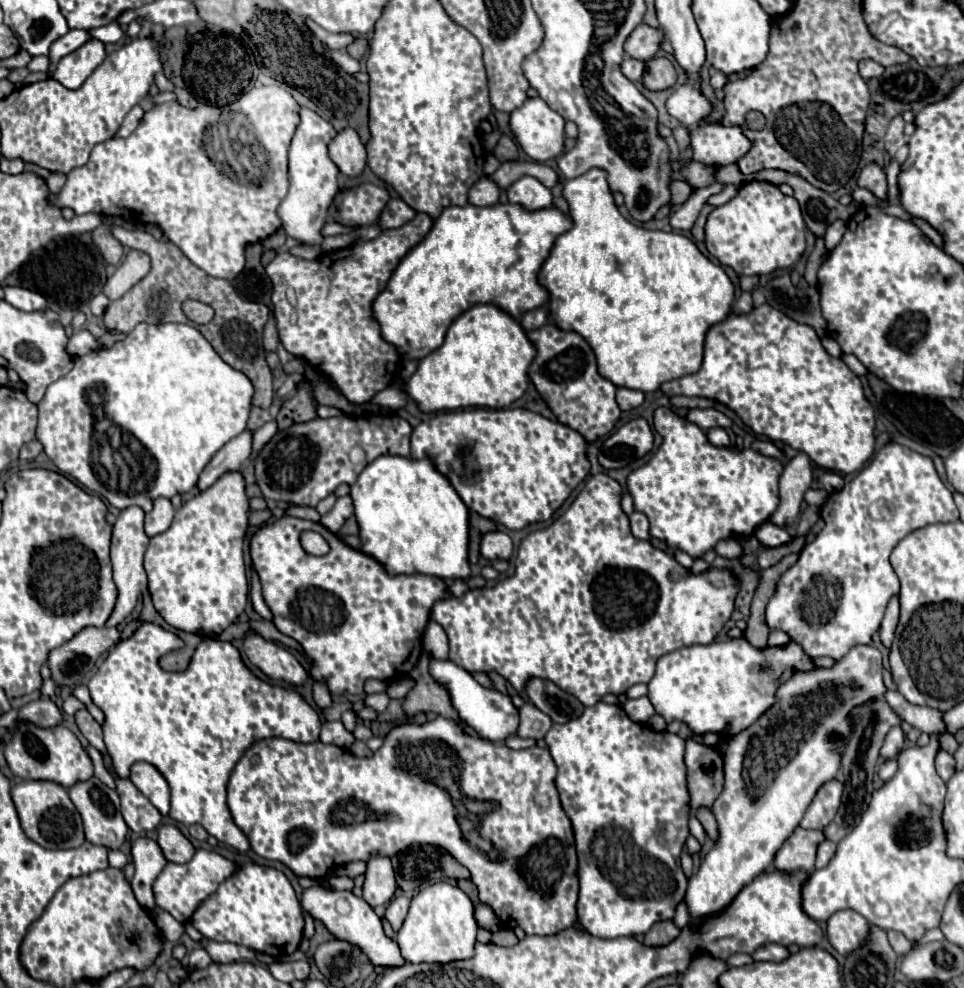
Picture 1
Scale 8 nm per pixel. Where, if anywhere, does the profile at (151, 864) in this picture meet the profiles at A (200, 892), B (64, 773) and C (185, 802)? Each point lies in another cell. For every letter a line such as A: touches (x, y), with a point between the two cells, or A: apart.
A: touches (153, 882)
B: apart
C: apart

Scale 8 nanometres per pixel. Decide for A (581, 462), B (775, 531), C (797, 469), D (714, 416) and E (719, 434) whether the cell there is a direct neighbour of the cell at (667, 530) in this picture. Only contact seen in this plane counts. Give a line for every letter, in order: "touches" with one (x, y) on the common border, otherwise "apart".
A: apart
B: touches (761, 523)
C: touches (778, 490)
D: touches (695, 423)
E: touches (713, 443)

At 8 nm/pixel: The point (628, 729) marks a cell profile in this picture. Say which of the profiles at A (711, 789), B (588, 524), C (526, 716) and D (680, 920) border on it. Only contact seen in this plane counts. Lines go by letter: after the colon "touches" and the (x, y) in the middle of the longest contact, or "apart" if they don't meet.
A: touches (686, 777)
B: touches (593, 704)
C: touches (548, 731)
D: touches (675, 908)

